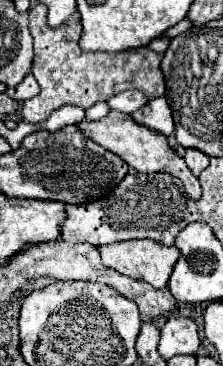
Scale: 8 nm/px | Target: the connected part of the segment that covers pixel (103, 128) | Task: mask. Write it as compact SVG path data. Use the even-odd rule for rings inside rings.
M109 111L99 121L81 121L79 127L85 133L85 137L93 139L95 143L105 147L107 151L119 155L131 169L135 169L139 173L155 173L155 171L171 173L173 177L179 177L183 181L187 195L193 195L193 199L197 199L201 195L201 185L199 185L197 177L189 171L189 167L185 165L183 157L179 157L177 151L171 149L167 137L161 135L159 131L153 131L153 129L149 129L145 125L135 123L131 119L131 115L125 115L121 111Z

